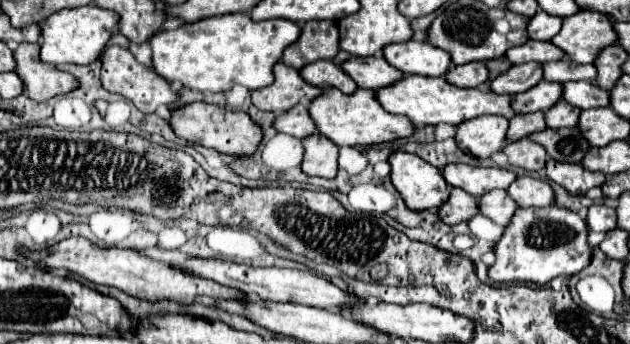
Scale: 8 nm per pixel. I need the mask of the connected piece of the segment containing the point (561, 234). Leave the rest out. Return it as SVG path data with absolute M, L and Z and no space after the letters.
M552 204L546 208L518 208L510 218L508 226L504 228L500 240L492 248L496 262L488 268L488 276L492 282L532 282L538 286L548 284L556 276L562 278L574 276L586 266L586 262L590 262L592 250L586 242L586 232L588 232L586 222L572 210L558 208Z

